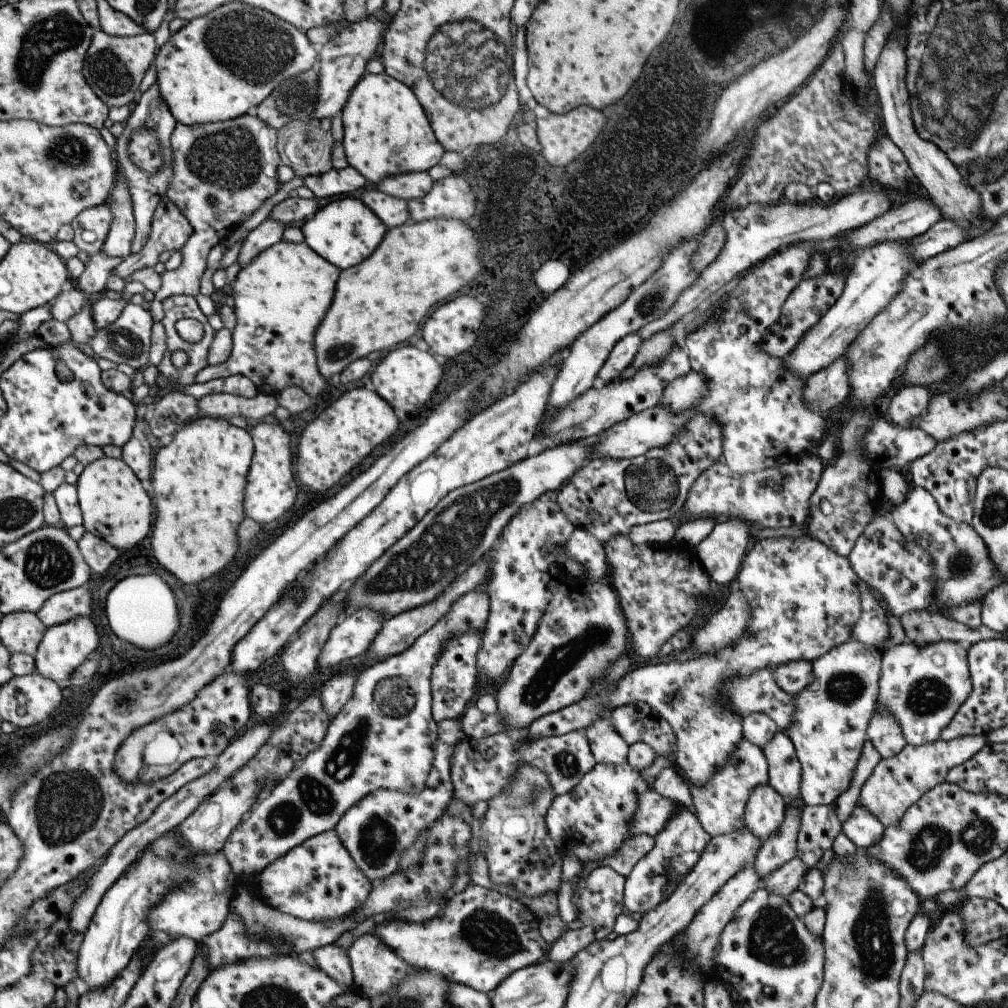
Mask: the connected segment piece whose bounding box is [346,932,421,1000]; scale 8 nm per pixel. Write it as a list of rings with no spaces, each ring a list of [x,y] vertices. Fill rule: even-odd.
[[[372,932],[358,937],[346,950],[350,967],[352,970],[352,982],[357,993],[365,996],[370,1000],[376,994],[384,993],[393,985],[398,985],[403,977],[409,973],[418,973],[417,969],[400,959],[392,950],[387,948]]]

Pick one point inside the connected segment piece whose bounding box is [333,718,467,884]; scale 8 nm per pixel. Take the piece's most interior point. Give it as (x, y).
(379, 828)

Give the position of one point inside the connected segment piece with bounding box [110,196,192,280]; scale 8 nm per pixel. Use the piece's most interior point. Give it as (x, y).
(169, 229)

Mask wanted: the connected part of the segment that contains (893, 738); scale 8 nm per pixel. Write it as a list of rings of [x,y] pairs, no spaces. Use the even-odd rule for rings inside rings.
[[[884,709],[871,715],[866,728],[866,740],[871,742],[882,759],[895,756],[906,744],[895,719]]]

